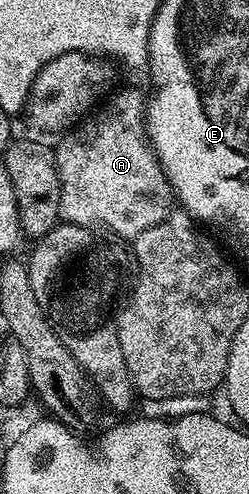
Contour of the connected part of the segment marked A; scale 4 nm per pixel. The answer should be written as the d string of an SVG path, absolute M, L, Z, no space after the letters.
M135 86L117 90L102 103L103 107L100 105L94 112L88 113L78 125L68 129L60 137L64 138L60 140L59 146L54 147L55 167L59 173L59 212L62 221L72 226L104 226L119 238L134 240L141 232L166 222L173 213L177 198L159 157L155 155L155 149L147 140L145 94Z

